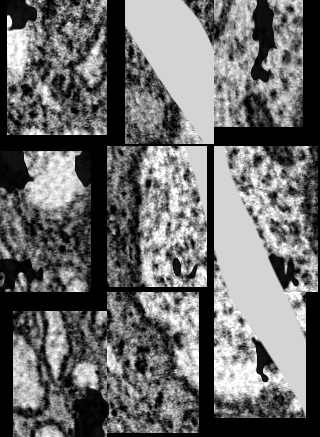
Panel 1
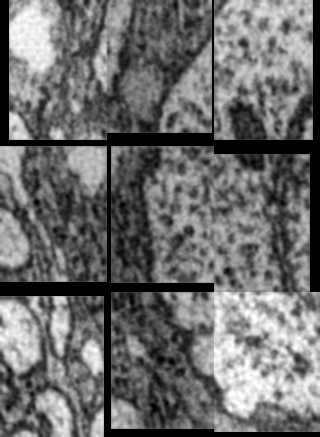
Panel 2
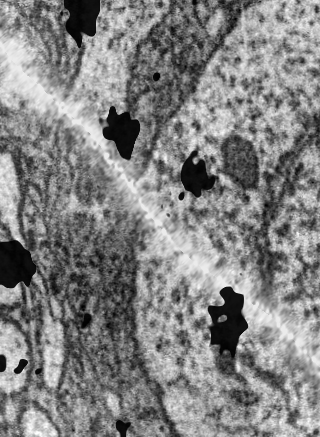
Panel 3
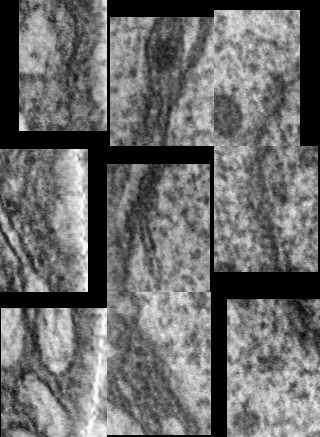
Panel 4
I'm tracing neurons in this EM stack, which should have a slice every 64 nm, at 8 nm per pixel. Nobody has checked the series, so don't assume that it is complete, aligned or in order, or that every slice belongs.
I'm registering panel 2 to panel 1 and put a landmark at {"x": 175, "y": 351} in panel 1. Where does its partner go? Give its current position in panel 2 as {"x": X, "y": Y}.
{"x": 212, "y": 339}

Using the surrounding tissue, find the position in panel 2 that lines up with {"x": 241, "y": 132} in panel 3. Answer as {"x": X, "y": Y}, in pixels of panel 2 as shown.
{"x": 243, "y": 91}

